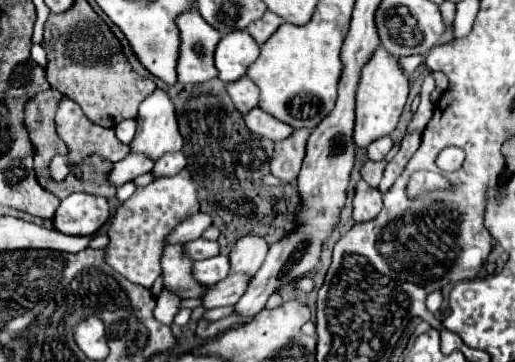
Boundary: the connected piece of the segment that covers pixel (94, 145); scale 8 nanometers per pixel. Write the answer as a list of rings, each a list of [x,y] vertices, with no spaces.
[[[67,98],[61,102],[61,108],[57,110],[57,134],[59,134],[59,138],[61,138],[68,147],[67,156],[53,158],[53,162],[51,162],[51,166],[49,166],[51,176],[57,178],[57,180],[63,180],[63,178],[65,178],[67,174],[71,174],[71,172],[74,172],[76,176],[81,175],[81,171],[78,169],[77,171],[73,170],[73,166],[87,157],[93,156],[93,154],[97,154],[97,156],[101,156],[101,158],[107,158],[107,160],[111,160],[111,162],[123,160],[123,158],[129,154],[129,146],[127,146],[127,144],[121,144],[121,142],[117,140],[115,128],[103,128],[103,126],[99,126],[99,124],[93,124],[85,114],[81,114],[81,108],[79,108],[75,102],[67,100]]]

